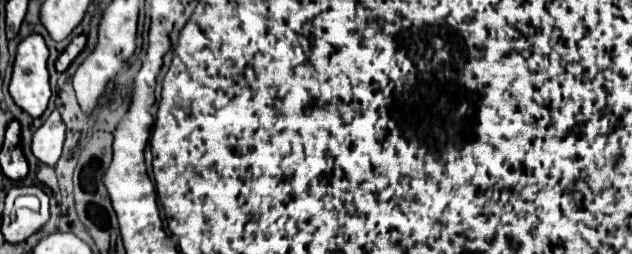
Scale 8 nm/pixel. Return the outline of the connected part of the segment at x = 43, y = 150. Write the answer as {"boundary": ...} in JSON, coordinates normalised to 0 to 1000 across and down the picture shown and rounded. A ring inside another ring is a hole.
{"boundary":[[[92,437],[70,476],[70,492],[51,539],[51,602],[73,650],[92,642],[104,547],[104,492]]]}

